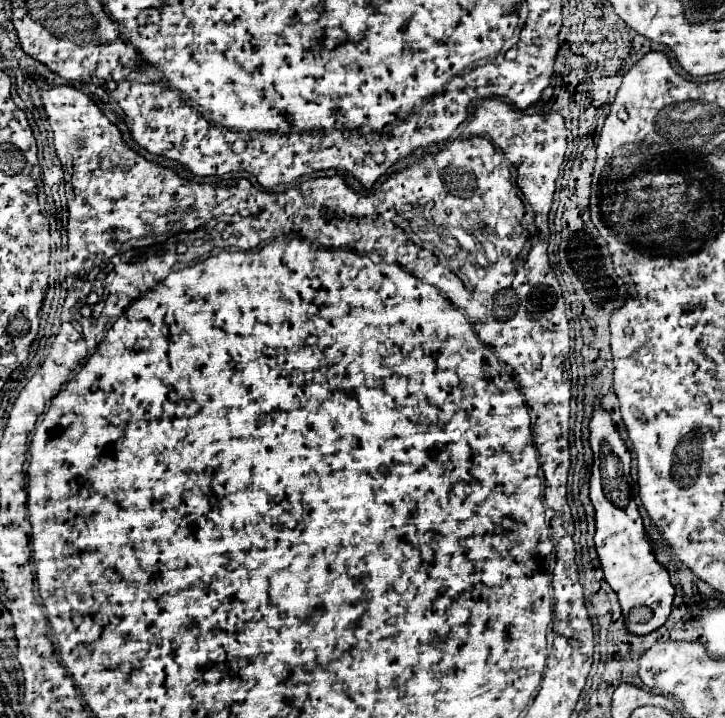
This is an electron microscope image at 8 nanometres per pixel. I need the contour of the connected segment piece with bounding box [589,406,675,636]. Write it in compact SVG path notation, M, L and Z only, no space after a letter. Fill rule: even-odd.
M595 406L593 410L593 418L589 422L589 444L593 450L589 496L595 506L597 554L605 572L605 580L619 596L619 604L623 608L625 618L629 618L629 614L639 608L651 610L651 616L639 624L629 624L627 620L627 628L633 634L643 636L665 624L671 612L675 590L669 582L667 570L655 560L655 554L651 552L651 542L645 538L643 520L639 516L639 510L631 492L631 466L629 466L631 454L625 442L621 440L609 412L603 406Z

